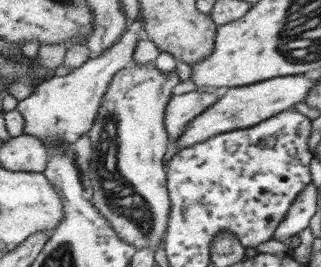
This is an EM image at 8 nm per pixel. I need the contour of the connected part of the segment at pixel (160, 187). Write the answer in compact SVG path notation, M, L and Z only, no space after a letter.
M130 62L115 75L107 89L94 127L90 130L93 154L89 176L93 184L90 197L97 211L111 227L137 251L159 248L167 237L172 214L168 190L168 171L163 163L168 156L170 138L165 115L173 88L181 82L177 72L163 75L151 66Z

